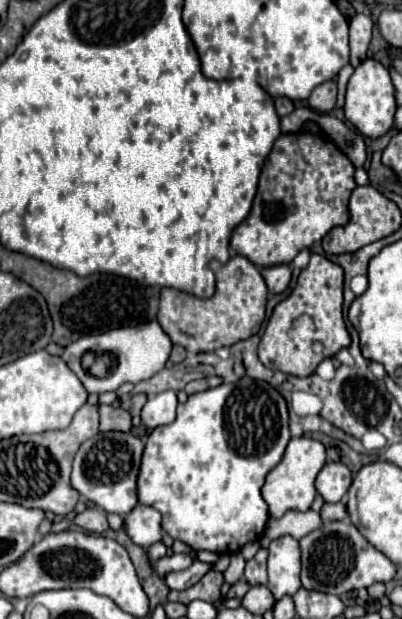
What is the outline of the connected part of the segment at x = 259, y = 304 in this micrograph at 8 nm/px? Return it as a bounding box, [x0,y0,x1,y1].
[158,254,268,352]

